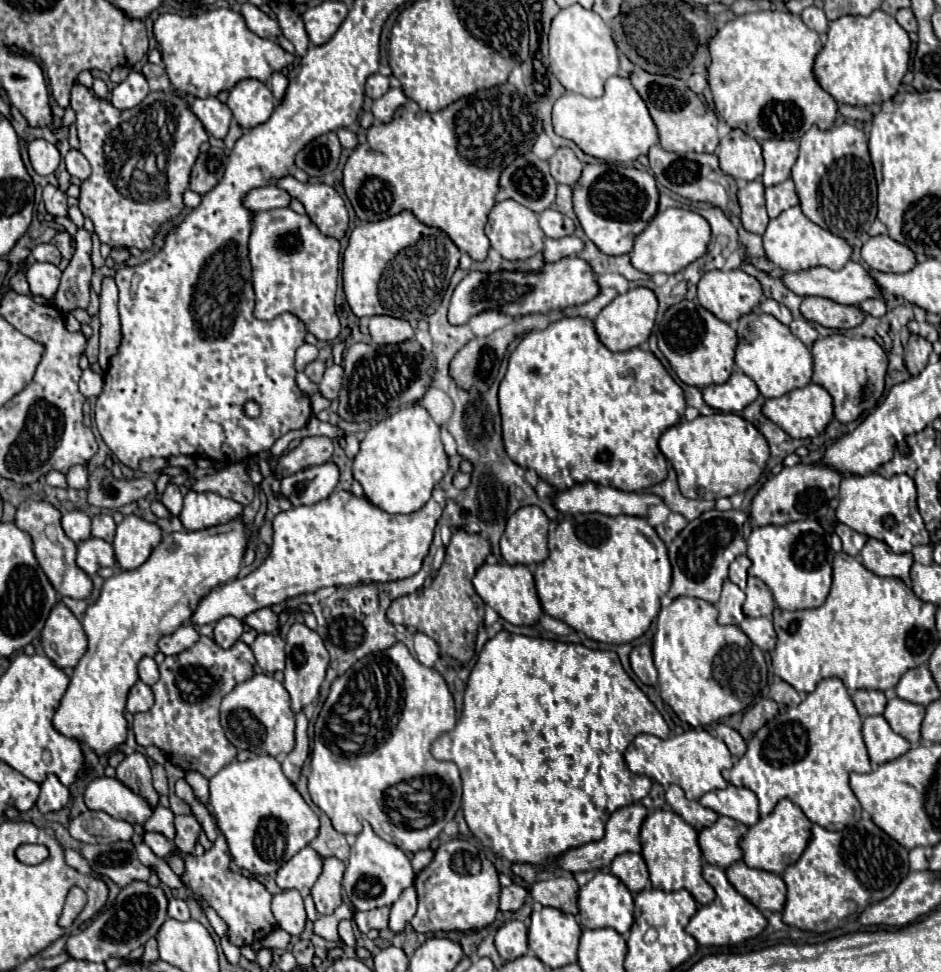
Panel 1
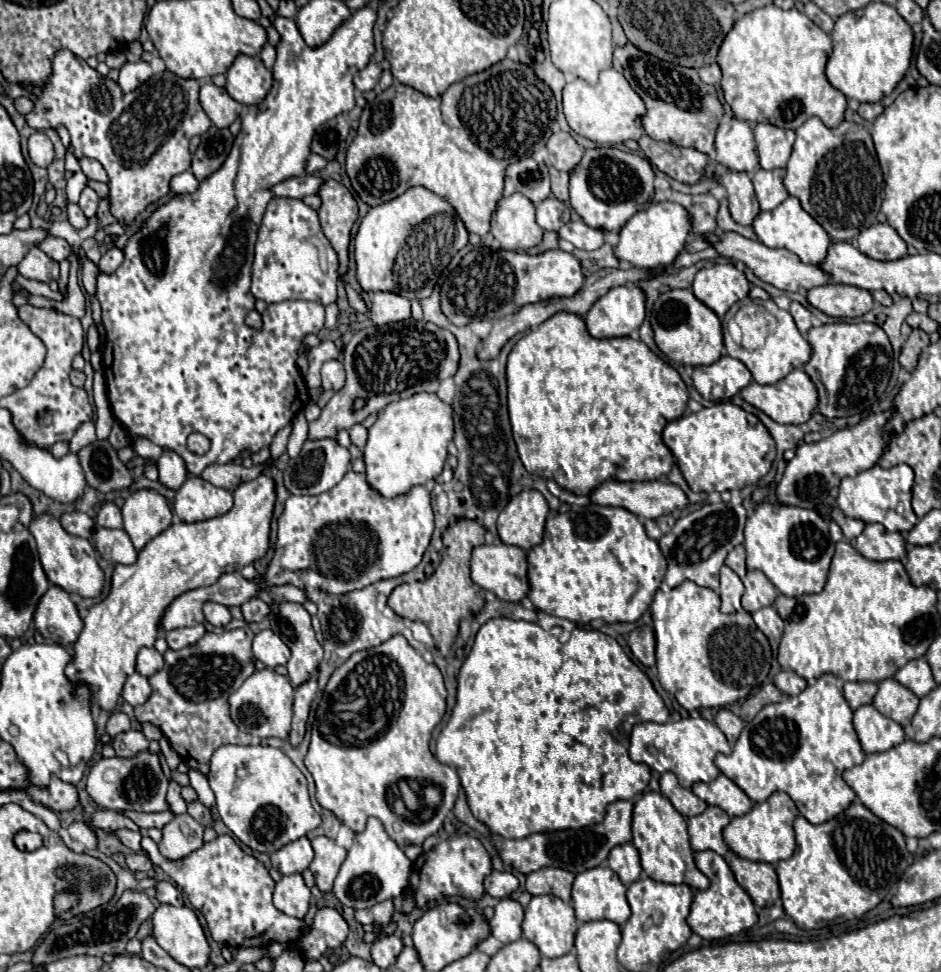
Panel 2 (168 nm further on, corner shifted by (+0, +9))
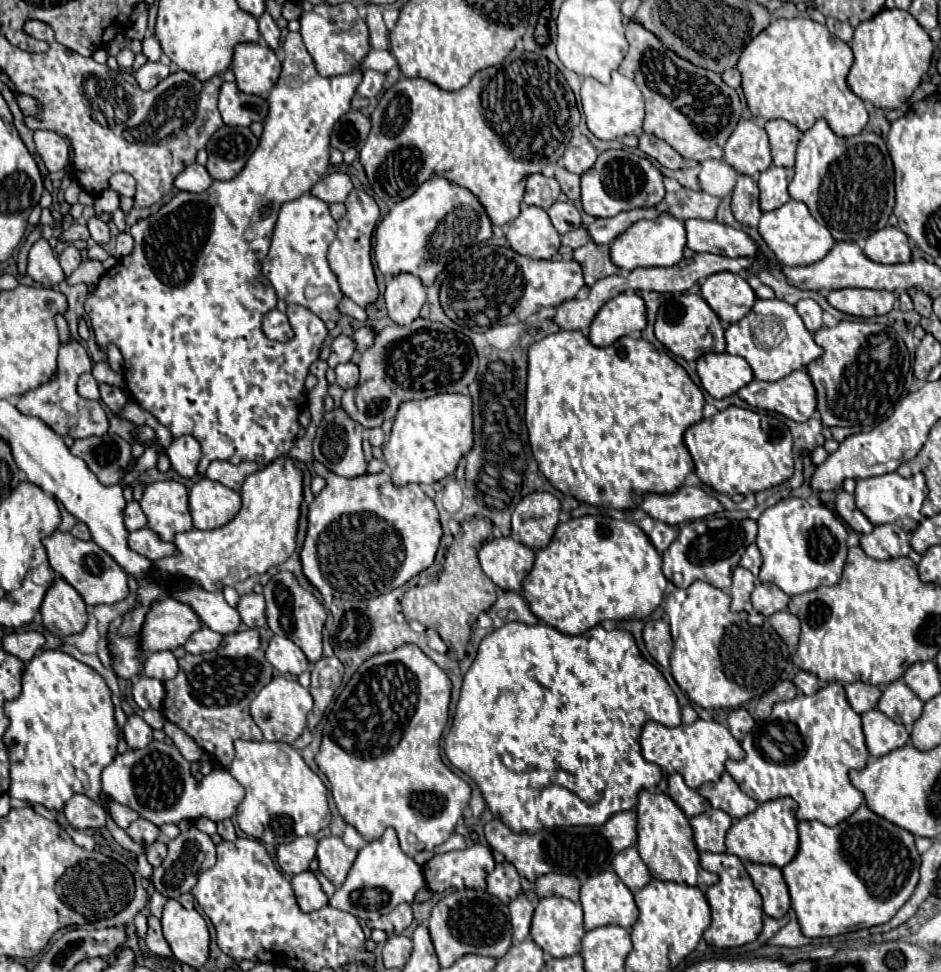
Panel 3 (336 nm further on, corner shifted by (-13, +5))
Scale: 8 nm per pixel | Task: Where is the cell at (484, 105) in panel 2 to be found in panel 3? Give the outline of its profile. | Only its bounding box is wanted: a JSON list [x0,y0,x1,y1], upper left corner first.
[359,49,579,227]

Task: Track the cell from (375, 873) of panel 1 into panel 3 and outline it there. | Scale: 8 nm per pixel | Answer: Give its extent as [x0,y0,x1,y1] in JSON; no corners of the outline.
[329,827,425,919]

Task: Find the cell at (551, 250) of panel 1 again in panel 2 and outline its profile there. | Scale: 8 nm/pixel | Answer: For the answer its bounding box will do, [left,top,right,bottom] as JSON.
[558,221,606,251]

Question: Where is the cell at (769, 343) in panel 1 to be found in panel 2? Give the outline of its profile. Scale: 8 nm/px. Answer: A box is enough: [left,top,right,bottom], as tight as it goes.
[724,299,812,385]

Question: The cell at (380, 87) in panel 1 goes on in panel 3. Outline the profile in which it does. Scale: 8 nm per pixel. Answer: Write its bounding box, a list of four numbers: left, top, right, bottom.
[357,69,385,99]

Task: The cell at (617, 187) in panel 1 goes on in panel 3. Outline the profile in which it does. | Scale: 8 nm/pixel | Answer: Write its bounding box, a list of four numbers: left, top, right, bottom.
[581,151,665,217]

